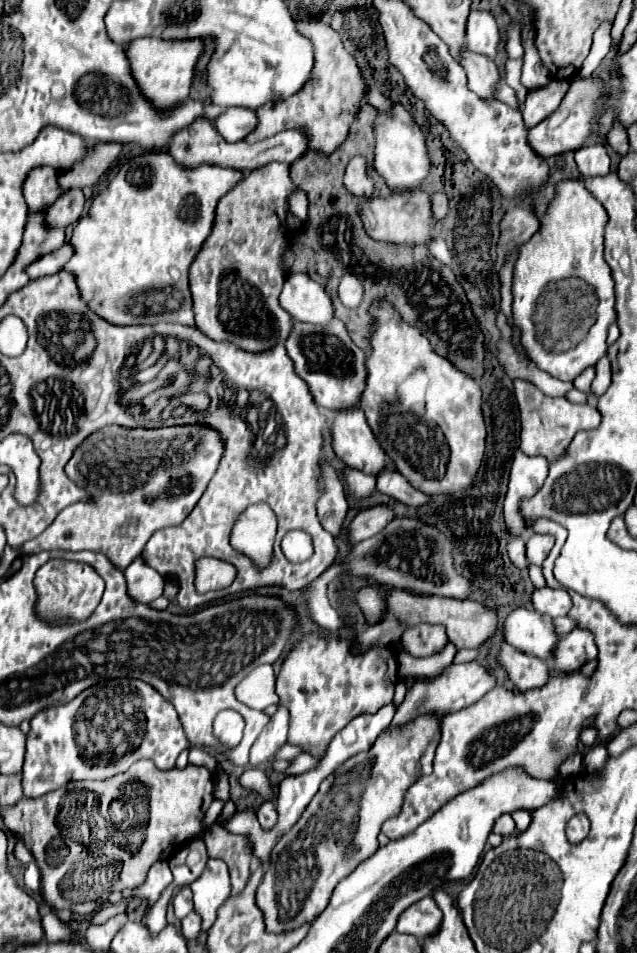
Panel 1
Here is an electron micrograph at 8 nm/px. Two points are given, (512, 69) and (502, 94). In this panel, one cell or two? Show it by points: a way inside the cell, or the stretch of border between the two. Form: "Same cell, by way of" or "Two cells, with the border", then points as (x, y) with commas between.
Two cells, with the border (503, 80), (516, 92), (516, 97), (518, 98), (518, 103), (520, 106)

